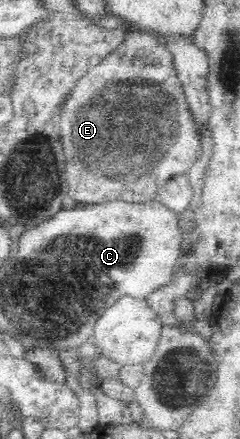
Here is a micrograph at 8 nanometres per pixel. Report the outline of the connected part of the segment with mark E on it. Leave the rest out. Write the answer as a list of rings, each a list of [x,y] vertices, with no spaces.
[[[132,33],[132,38],[119,45],[113,53],[107,54],[99,61],[94,68],[90,68],[90,72],[86,72],[86,76],[82,76],[82,80],[74,83],[74,88],[66,97],[66,102],[62,104],[62,148],[64,148],[64,156],[66,156],[65,179],[67,180],[67,200],[69,205],[76,204],[98,204],[104,201],[121,200],[138,202],[138,200],[150,200],[150,196],[154,196],[154,192],[158,192],[162,188],[164,181],[171,181],[176,176],[186,176],[191,178],[192,182],[196,182],[196,190],[200,190],[200,172],[203,172],[203,164],[207,149],[206,140],[195,132],[194,114],[190,112],[190,104],[186,104],[186,96],[182,96],[182,80],[178,78],[175,72],[172,56],[168,53],[166,47],[159,45],[152,37],[143,36],[141,34]]]

